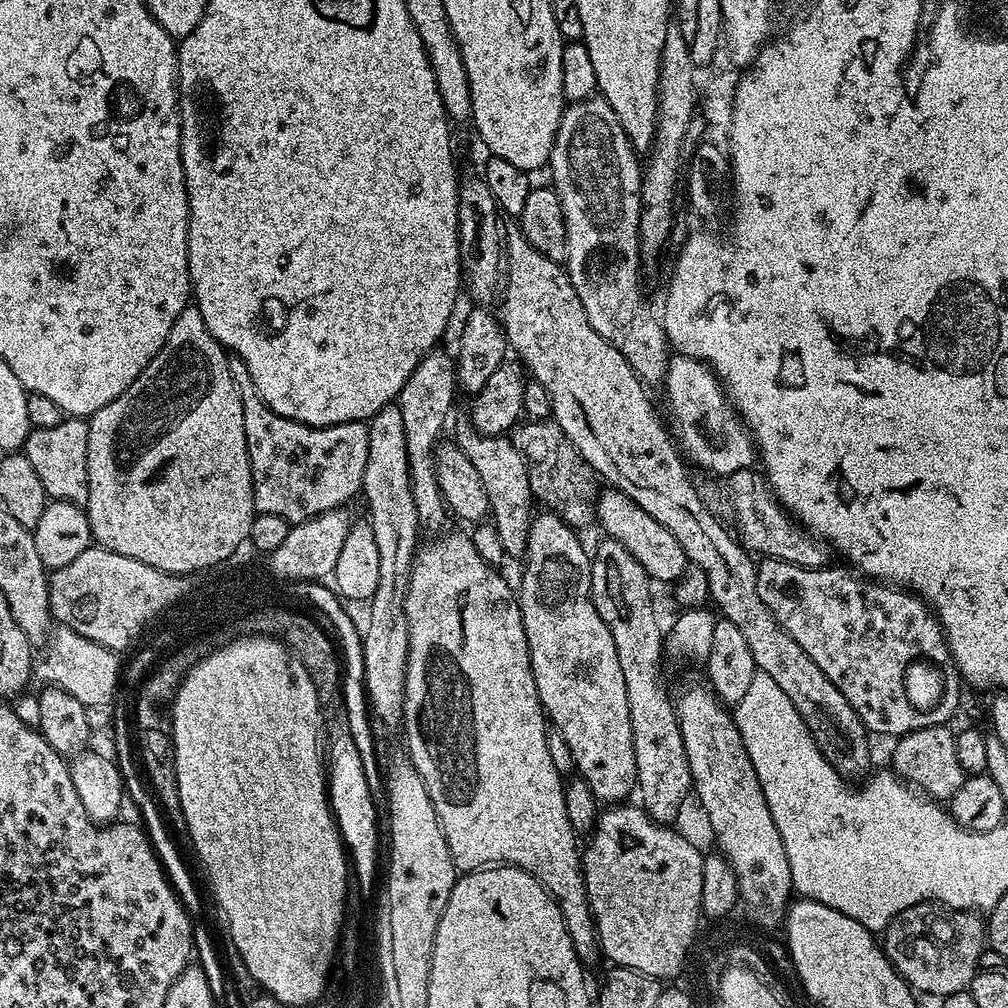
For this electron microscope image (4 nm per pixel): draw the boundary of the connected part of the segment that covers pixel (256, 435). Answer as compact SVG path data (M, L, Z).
M229 355L228 365L238 394L242 398L242 422L246 430L248 461L252 471L252 493L257 513L278 514L278 518L293 525L319 516L322 512L344 508L347 500L352 500L355 496L357 499L362 492L362 474L366 474L366 458L370 450L367 423L363 420L355 420L331 424L325 428L315 428L286 418L270 410L270 406L266 406L266 402L254 386L254 378L250 378L250 370L246 370L244 360L239 356Z

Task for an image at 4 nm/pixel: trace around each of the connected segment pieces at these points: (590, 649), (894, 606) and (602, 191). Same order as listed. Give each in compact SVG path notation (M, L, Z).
M551 510L533 515L524 577L518 583L518 599L526 642L530 650L530 666L540 705L544 707L551 727L566 738L570 754L574 754L579 779L594 790L596 799L608 806L627 801L637 791L634 742L631 734L630 706L627 704L626 680L623 677L618 650L606 622L599 617L591 596L592 556L579 540L577 529Z
M761 559L756 570L756 581L762 594L762 602L766 602L766 606L770 606L774 618L789 632L794 638L794 642L798 642L798 646L802 646L802 650L806 650L806 654L810 654L810 658L816 663L818 670L822 670L822 674L826 674L826 678L830 678L830 682L834 682L834 686L838 686L838 690L842 690L846 702L850 702L850 706L854 706L858 718L862 718L864 727L868 729L869 733L876 735L877 732L880 736L899 738L914 730L922 730L939 724L947 725L948 719L955 714L956 707L960 704L962 681L960 673L956 670L956 664L952 661L948 642L944 639L944 630L940 627L940 621L937 620L935 611L919 596L905 589L878 580L869 580L847 567L844 567L845 569L832 567L803 568L785 560Z
M599 94L589 100L574 100L565 107L558 134L554 138L552 153L546 165L552 171L551 187L558 194L562 214L566 222L566 246L568 259L566 271L586 318L606 342L610 342L630 362L637 376L645 385L663 385L668 374L670 345L661 321L652 317L650 309L644 305L640 293L640 182L642 179L642 160L633 148L614 106Z

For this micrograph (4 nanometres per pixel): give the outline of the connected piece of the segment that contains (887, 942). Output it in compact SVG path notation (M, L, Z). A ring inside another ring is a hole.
M935 902L910 906L884 929L884 953L908 987L917 993L943 998L963 992L981 971L980 955L986 947L986 924L976 916L979 915L975 911L945 908Z

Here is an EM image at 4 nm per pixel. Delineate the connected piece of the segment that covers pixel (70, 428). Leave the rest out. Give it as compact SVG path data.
M62 418L58 426L33 428L28 433L22 455L34 466L44 487L45 497L81 506L88 503L88 420Z

